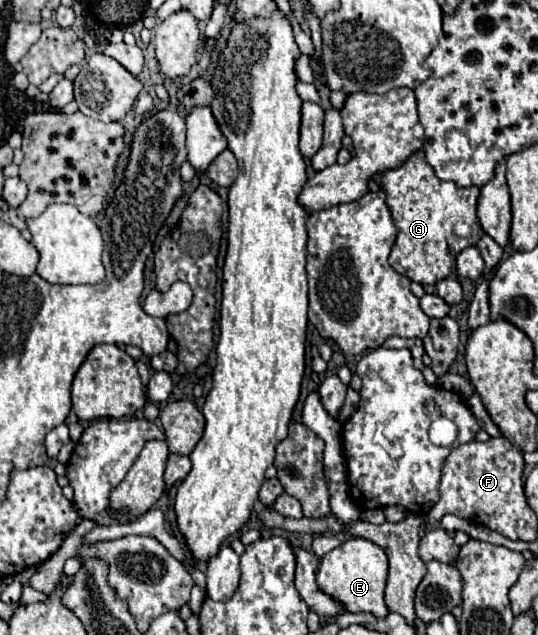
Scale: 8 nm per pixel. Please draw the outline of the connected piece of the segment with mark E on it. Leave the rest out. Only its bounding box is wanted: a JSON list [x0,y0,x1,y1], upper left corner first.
[316,538,388,618]

